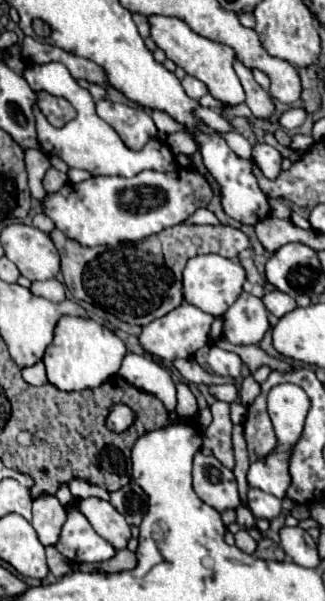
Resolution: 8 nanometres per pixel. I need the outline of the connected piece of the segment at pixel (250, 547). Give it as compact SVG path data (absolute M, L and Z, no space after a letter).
M239 530L239 532L235 534L235 546L237 546L239 550L247 552L247 554L253 554L253 552L255 552L257 542L249 536L249 532L247 532L247 530Z

